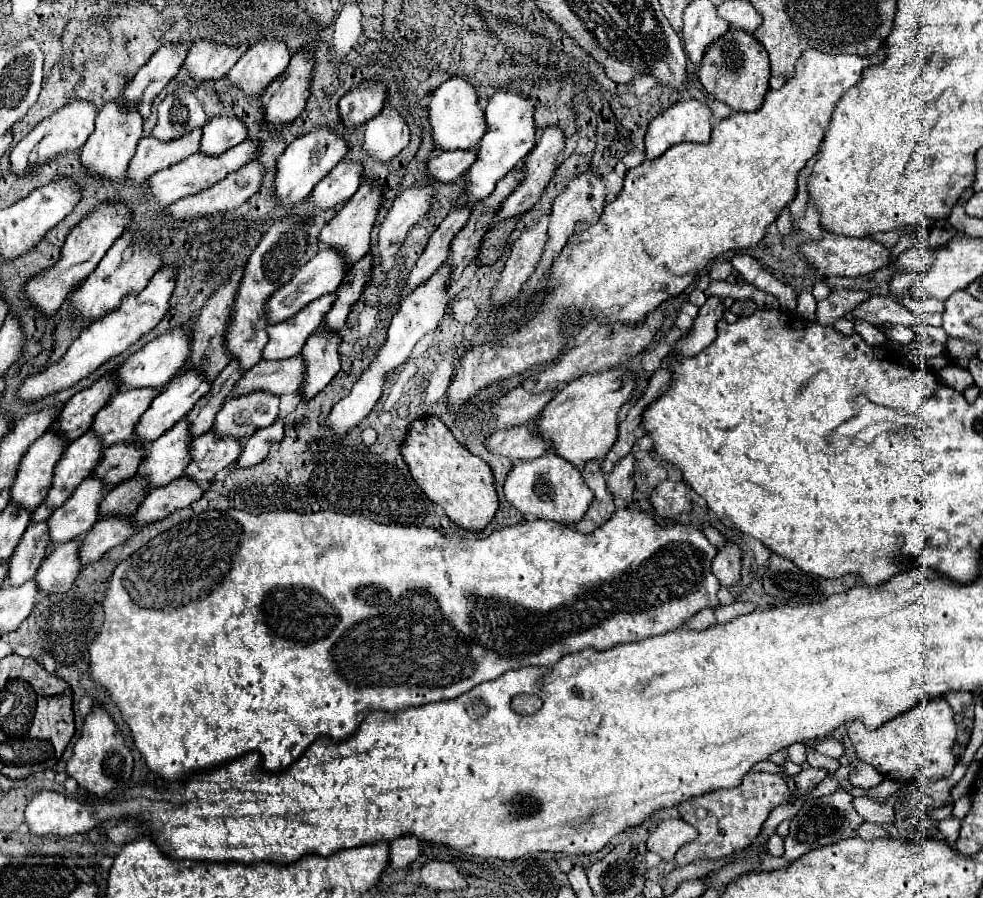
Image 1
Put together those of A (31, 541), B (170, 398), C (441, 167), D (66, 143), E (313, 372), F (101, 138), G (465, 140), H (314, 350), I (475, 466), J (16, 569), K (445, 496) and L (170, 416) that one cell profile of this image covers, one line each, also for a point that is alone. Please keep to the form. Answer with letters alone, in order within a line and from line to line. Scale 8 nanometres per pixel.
A J
B L
C
D
E H
F
G
I K

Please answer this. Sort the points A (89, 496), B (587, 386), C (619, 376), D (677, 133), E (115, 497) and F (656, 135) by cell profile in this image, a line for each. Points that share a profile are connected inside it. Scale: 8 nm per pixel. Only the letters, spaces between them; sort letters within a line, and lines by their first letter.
A
B C
D F
E

